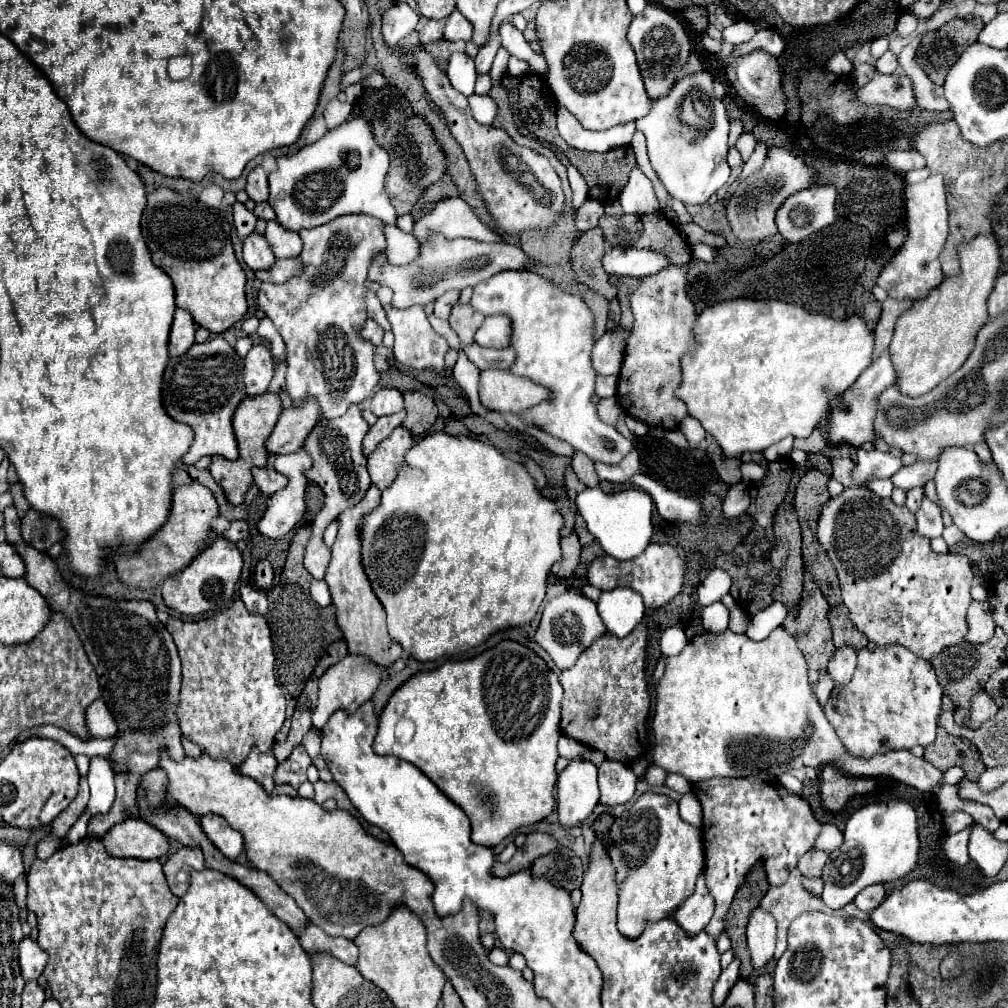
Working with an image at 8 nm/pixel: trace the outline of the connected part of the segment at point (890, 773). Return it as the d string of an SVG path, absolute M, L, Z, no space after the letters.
M778 627L768 639L752 641L746 635L732 633L726 629L724 633L700 633L686 643L686 647L676 655L670 657L666 663L666 671L656 687L656 711L652 717L652 731L654 731L654 753L652 761L666 769L668 773L680 773L690 783L712 779L712 777L778 777L780 773L800 769L800 767L824 767L834 765L842 773L850 777L886 777L896 779L904 785L910 785L918 791L930 791L938 799L938 809L942 813L952 811L966 811L974 817L976 823L986 827L988 831L996 831L1000 821L986 805L976 805L974 801L960 801L956 797L956 785L944 785L936 793L936 783L942 777L942 771L932 767L922 757L914 757L906 749L878 753L872 759L854 757L844 745L840 743L834 727L826 719L816 693L812 691L806 675L806 661L802 651L796 645L796 639L786 633L784 627Z

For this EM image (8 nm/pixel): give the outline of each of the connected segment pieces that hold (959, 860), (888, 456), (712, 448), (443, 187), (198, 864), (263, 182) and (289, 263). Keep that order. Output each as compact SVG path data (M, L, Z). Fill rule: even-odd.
M970 827L960 831L960 833L954 833L954 835L948 835L944 839L944 845L942 845L942 851L944 855L956 863L956 865L966 865L970 861L968 857L968 837L970 837Z
M858 449L858 461L856 461L856 469L854 469L854 479L856 479L856 485L864 487L864 483L870 477L892 477L902 467L904 467L902 459L894 457L892 453Z
M710 435L706 437L706 441L708 441L706 453L708 453L708 457L712 459L712 463L714 463L716 471L718 471L718 475L720 475L720 479L722 479L726 485L740 483L740 465L742 465L742 461L740 461L740 459L728 459L728 457L722 453L720 445L716 443L716 439L712 439Z
M444 175L438 183L430 185L430 187L422 193L420 203L422 203L424 207L430 207L432 203L438 203L440 199L446 199L446 197L456 197L456 195L458 195L456 185L452 183L452 179L450 179L448 175Z
M182 847L172 857L168 857L168 861L164 863L164 875L166 875L168 887L176 897L182 897L188 891L190 871L194 871L194 869L196 871L206 869L204 855L200 853L200 849Z
M256 167L250 175L248 175L248 183L246 183L246 193L254 203L264 203L268 199L268 175L262 167Z
M278 259L276 265L272 267L272 273L256 273L256 279L261 282L266 281L266 277L270 277L270 281L274 283L284 283L292 277L298 277L304 271L304 263L298 259Z

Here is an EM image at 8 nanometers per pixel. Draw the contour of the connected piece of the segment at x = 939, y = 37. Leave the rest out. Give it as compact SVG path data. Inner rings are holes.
M954 19L942 25L938 31L928 31L916 49L916 61L926 71L932 83L942 85L948 69L956 63L960 53L976 43L980 29L984 27L982 21L964 21Z

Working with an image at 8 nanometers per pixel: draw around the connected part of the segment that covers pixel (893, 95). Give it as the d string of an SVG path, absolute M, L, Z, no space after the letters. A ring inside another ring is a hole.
M882 75L874 77L856 93L860 103L866 105L888 105L894 109L914 109L912 83L904 75Z

